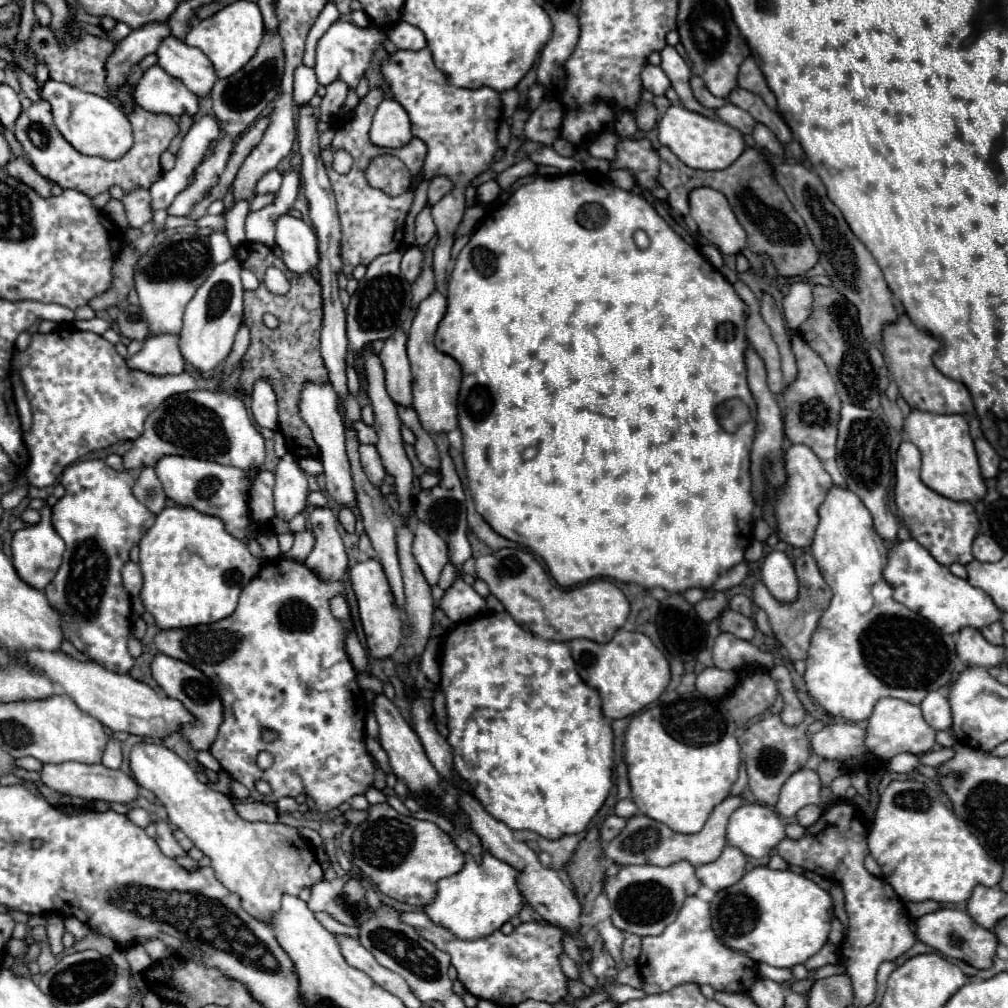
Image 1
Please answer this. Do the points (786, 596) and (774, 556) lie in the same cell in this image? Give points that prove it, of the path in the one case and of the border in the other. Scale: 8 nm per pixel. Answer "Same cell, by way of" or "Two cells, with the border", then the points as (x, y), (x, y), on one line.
Same cell, by way of (775, 590)

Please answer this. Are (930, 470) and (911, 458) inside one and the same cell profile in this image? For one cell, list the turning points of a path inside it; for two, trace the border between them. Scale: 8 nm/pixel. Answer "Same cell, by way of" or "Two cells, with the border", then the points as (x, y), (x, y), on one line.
Two cells, with the border (901, 439), (911, 441), (921, 452), (920, 478), (929, 489), (933, 489), (939, 495), (948, 497), (953, 501), (964, 501), (974, 504)

